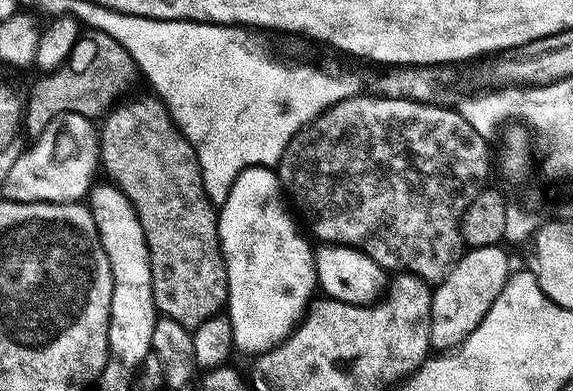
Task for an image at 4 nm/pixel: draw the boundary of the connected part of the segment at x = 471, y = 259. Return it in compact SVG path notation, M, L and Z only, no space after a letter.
M500 245L468 249L464 256L458 259L458 263L450 271L450 275L446 275L446 279L432 289L430 339L433 350L447 351L456 348L474 332L478 323L482 323L482 319L486 319L486 311L490 311L490 307L494 307L494 299L498 299L498 295L502 295L502 287L506 287L510 276L508 257L502 250Z

